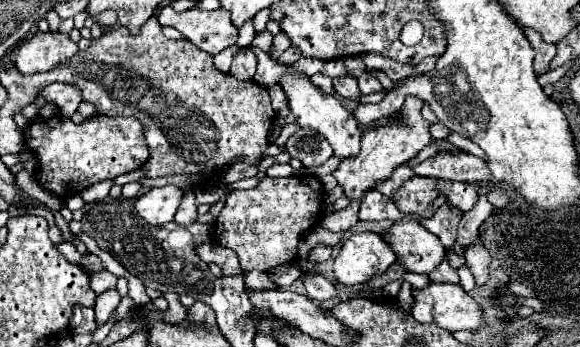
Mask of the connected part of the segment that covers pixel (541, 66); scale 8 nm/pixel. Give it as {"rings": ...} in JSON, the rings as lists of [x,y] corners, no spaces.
{"rings":[[[525,29],[525,35],[527,35],[531,47],[535,49],[535,61],[537,61],[537,63],[535,63],[535,73],[537,73],[537,75],[547,73],[547,71],[551,69],[549,63],[551,63],[551,59],[555,57],[555,45],[545,43],[545,41],[541,39],[541,35],[539,35],[537,31],[533,31],[533,29]]]}

